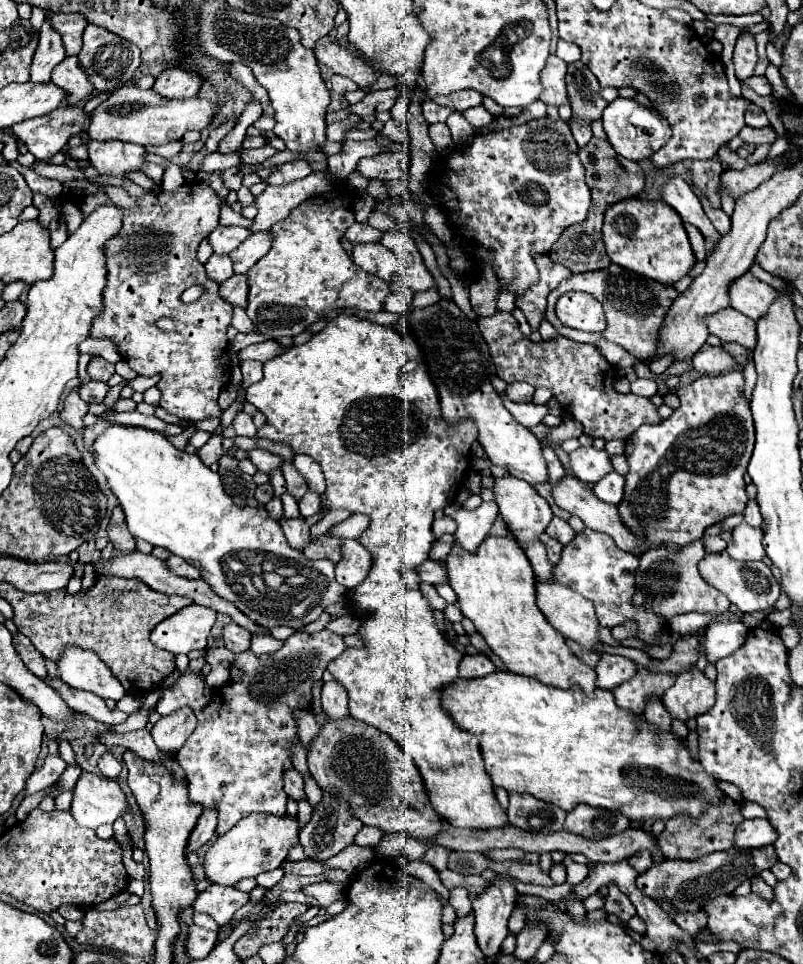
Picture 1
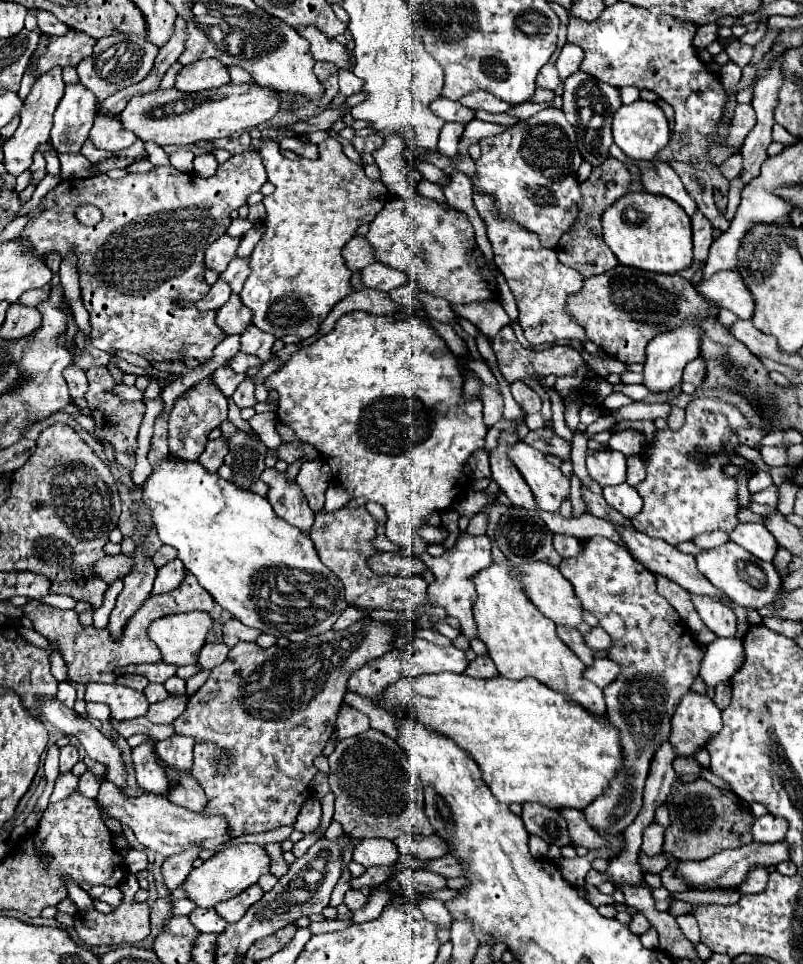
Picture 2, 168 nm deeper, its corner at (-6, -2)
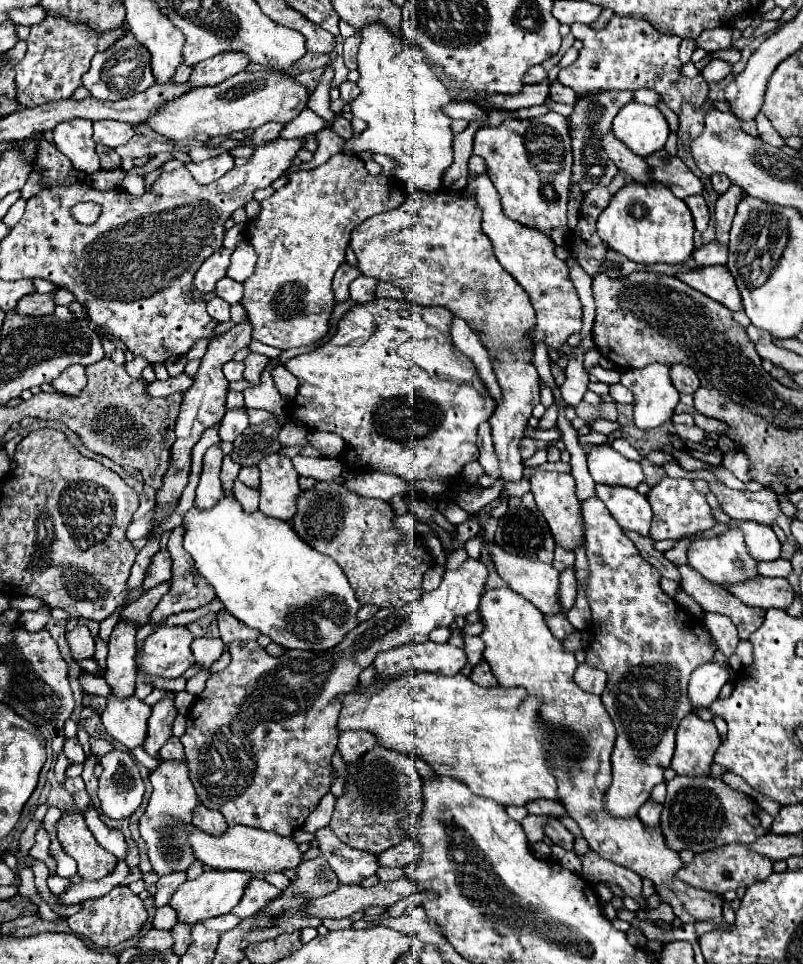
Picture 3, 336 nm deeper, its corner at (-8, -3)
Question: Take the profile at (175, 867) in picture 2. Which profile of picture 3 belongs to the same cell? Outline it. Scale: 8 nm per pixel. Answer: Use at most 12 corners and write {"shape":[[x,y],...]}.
{"shape":[[169,873],[157,881],[155,907],[167,905],[171,893],[187,879],[185,873]]}

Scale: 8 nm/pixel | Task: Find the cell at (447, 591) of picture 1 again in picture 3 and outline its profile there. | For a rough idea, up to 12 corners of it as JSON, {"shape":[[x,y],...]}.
{"shape":[[433,567],[423,577],[423,593],[437,589],[443,567]]}

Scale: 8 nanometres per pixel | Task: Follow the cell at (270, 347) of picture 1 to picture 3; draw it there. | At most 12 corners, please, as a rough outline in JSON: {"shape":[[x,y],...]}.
{"shape":[[229,361],[223,367],[227,381],[243,377],[243,363]]}

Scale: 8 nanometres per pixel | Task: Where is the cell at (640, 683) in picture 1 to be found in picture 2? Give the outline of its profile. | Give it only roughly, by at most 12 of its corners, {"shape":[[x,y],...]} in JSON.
{"shape":[[593,536],[559,572],[613,638],[625,768],[583,810],[619,836],[703,650],[655,574]]}

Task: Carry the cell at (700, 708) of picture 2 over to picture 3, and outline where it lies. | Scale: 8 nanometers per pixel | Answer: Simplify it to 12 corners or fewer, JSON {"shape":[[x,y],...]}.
{"shape":[[689,713],[677,729],[671,769],[709,775],[721,739],[711,721]]}

